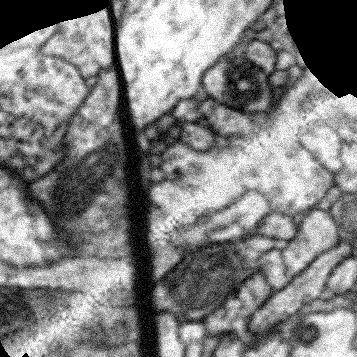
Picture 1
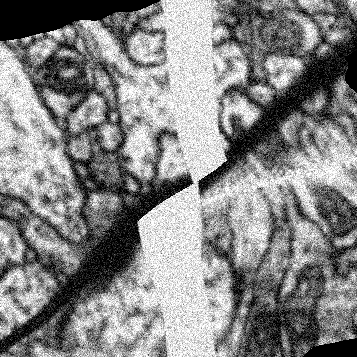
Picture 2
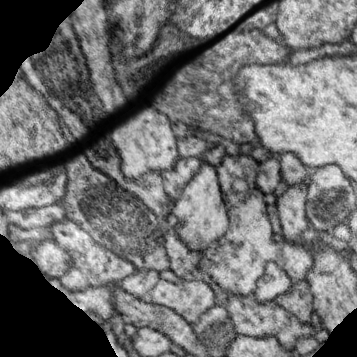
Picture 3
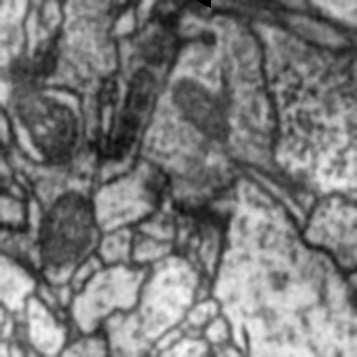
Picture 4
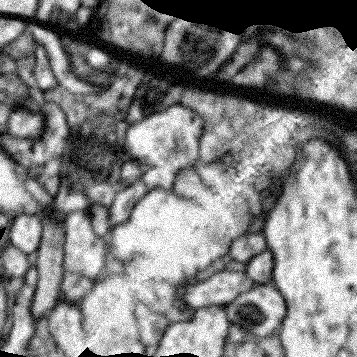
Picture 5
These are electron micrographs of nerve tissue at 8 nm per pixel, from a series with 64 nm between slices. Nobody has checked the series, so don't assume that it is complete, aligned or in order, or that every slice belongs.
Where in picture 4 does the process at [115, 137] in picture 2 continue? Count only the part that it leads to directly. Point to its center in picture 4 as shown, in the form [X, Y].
[199, 316]

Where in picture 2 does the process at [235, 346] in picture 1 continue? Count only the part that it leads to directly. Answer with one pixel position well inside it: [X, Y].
[332, 141]

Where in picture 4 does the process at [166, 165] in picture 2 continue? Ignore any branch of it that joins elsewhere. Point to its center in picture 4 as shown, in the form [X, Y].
[117, 288]

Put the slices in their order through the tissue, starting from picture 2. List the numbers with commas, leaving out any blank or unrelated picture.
2, 1, 3, 5, 4

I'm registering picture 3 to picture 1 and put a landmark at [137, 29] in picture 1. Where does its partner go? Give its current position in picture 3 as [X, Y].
[347, 82]

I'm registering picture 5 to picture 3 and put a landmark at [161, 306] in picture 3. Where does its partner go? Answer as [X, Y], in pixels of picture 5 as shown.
[66, 227]

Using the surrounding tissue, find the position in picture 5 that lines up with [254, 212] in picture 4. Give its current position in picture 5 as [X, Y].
[320, 169]

